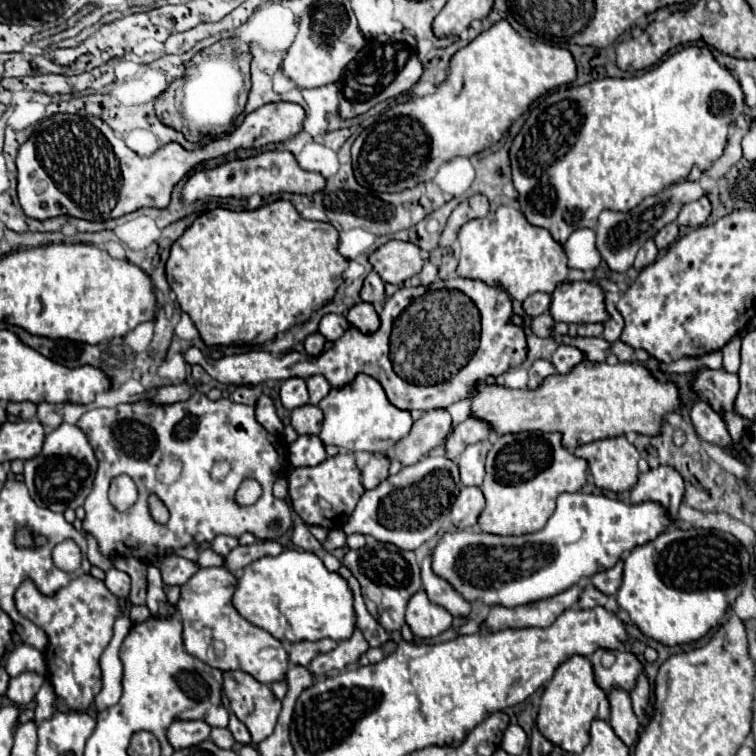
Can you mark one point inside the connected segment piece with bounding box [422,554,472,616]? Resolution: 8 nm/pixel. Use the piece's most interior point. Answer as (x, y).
(439, 591)

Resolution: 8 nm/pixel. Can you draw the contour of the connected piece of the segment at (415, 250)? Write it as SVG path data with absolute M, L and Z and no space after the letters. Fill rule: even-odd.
M390 240L370 254L370 264L388 284L404 284L422 268L420 248L412 242Z

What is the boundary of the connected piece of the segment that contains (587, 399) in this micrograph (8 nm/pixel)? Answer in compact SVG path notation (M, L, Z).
M582 360L568 374L552 374L542 380L540 388L512 390L500 384L478 382L470 394L470 410L478 420L488 420L498 436L516 432L560 432L562 444L574 450L594 440L638 432L654 436L660 430L662 416L680 406L674 384L662 384L642 366L618 362L614 366Z

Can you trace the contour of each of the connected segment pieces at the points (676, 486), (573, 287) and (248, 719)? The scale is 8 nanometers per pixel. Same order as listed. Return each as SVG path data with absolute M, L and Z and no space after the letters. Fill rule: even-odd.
M658 466L646 474L640 474L636 486L632 488L630 500L638 502L660 502L670 516L678 514L678 506L684 498L684 480L680 472L672 466Z
M564 282L556 286L556 292L552 292L552 304L550 304L550 316L554 322L604 322L608 318L608 312L604 310L604 292L594 282Z
M224 672L224 694L230 700L232 712L252 734L252 744L268 738L278 722L282 702L274 696L268 684L260 684L246 672Z

